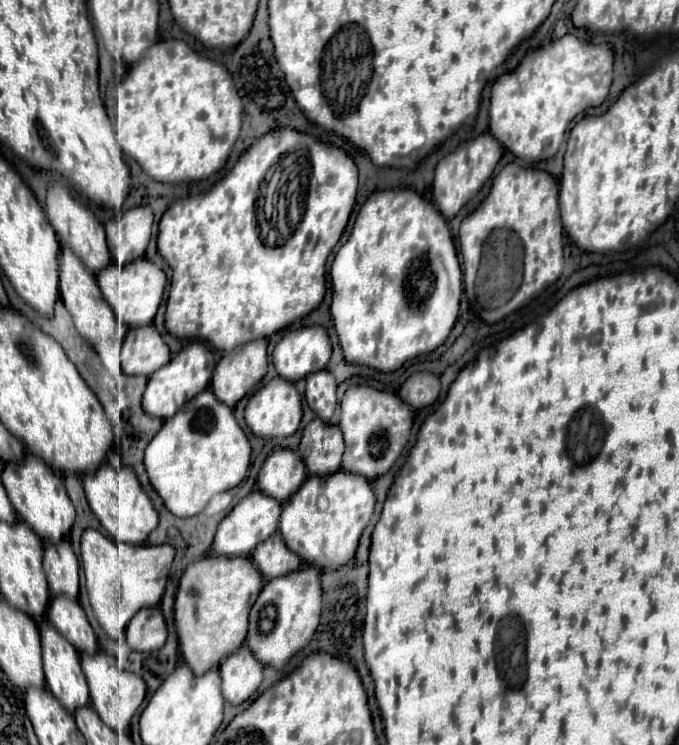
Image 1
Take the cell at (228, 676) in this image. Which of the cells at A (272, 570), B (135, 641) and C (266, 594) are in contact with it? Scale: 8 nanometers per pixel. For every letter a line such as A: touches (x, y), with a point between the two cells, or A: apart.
A: apart
B: apart
C: touches (254, 654)

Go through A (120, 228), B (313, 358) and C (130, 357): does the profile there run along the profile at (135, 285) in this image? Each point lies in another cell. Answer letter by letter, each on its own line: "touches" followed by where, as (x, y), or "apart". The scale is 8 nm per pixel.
A: touches (127, 262)
B: apart
C: touches (139, 326)

